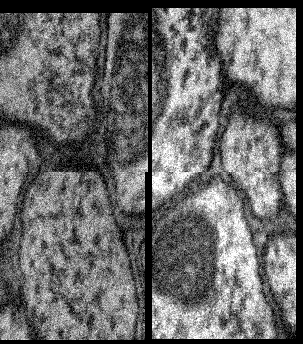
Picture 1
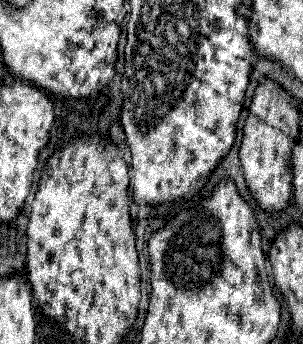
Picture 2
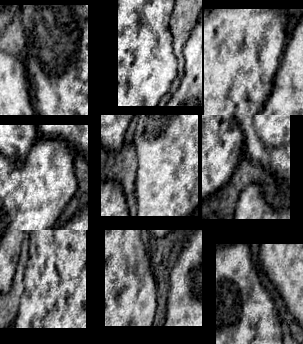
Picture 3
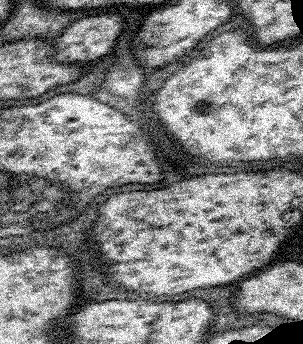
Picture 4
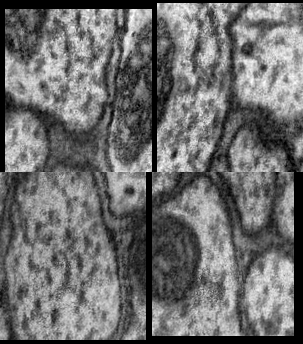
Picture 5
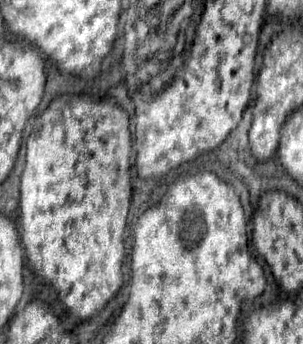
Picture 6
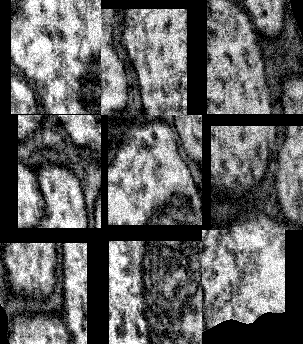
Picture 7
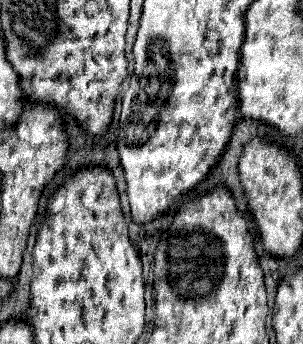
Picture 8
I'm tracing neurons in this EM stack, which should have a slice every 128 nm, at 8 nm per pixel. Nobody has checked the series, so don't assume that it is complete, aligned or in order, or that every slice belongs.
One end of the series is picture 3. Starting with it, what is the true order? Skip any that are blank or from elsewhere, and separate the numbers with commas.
3, 8, 5, 1, 2, 7, 6, 4

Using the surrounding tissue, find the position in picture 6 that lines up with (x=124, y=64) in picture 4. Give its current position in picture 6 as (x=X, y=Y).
(x=260, y=164)

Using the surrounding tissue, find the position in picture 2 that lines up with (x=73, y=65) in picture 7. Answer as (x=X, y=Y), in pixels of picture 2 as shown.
(x=218, y=274)

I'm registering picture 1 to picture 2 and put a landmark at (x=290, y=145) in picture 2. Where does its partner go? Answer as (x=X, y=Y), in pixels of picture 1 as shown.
(x=271, y=152)

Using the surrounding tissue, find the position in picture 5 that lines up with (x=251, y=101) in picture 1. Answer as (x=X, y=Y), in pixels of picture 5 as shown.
(x=262, y=101)

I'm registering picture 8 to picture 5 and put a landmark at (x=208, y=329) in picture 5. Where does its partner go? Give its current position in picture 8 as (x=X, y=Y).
(x=237, y=333)

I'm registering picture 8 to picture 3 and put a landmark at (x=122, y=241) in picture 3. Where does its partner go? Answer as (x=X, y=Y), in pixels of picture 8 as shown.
(x=108, y=238)

